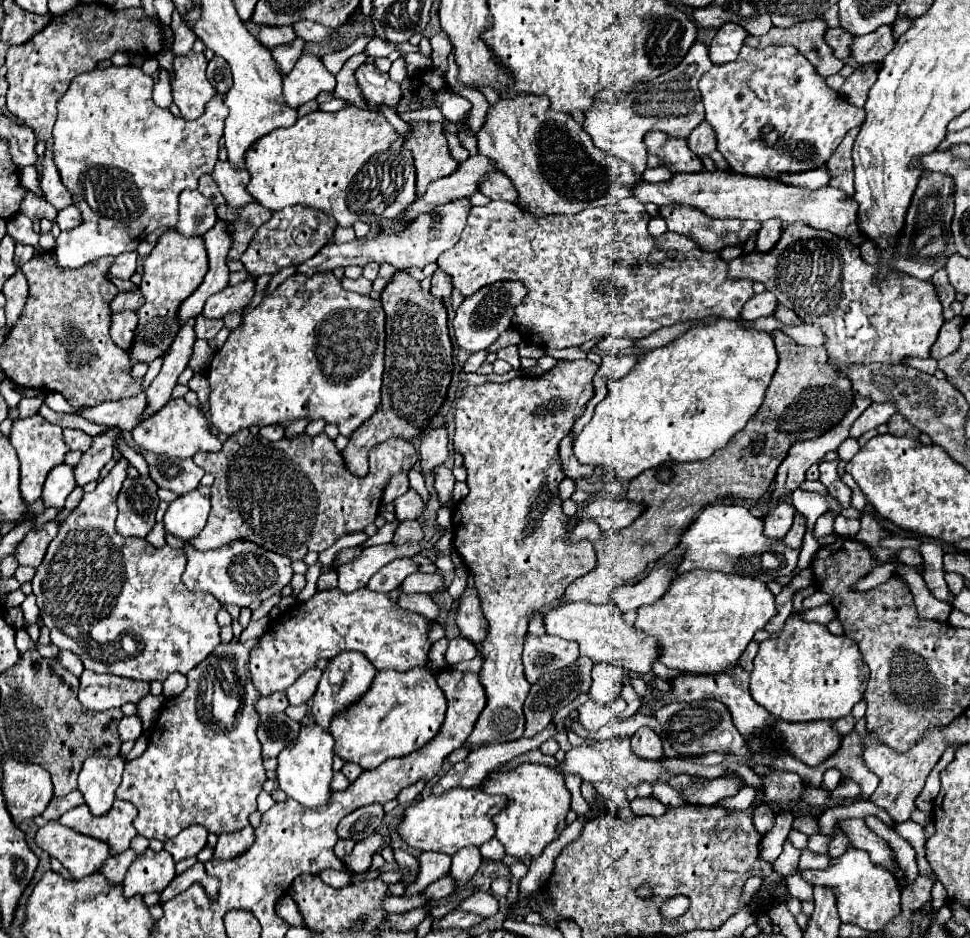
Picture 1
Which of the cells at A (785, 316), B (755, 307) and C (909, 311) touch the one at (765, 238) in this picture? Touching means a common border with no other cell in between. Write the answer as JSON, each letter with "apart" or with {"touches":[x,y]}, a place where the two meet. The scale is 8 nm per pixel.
{"A":"apart","B":"apart","C":{"touches":[774,245]}}

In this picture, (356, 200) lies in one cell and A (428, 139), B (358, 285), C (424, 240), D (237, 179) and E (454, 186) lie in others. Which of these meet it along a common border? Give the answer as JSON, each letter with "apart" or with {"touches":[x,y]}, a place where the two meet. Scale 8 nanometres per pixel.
{"A":{"touches":[413,165]},"B":"apart","C":{"touches":[382,219]},"D":{"touches":[248,183]},"E":{"touches":[406,207]}}

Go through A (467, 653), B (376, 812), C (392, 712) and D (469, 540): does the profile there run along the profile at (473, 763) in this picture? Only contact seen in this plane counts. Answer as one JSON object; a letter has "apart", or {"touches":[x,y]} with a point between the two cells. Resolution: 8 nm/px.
{"A":"apart","B":"apart","C":"apart","D":{"touches":[502,742]}}

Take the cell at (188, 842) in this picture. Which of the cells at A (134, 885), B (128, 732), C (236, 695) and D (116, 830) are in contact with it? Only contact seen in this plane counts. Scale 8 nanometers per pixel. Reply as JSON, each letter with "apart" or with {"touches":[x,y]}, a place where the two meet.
{"A":{"touches":[170,853]},"B":"apart","C":{"touches":[187,827]},"D":"apart"}

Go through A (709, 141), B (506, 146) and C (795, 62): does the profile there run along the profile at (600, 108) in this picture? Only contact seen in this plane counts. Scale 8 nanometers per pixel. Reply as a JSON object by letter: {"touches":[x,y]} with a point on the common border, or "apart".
{"A":{"touches":[693,129]},"B":{"touches":[610,153]},"C":{"touches":[700,93]}}

